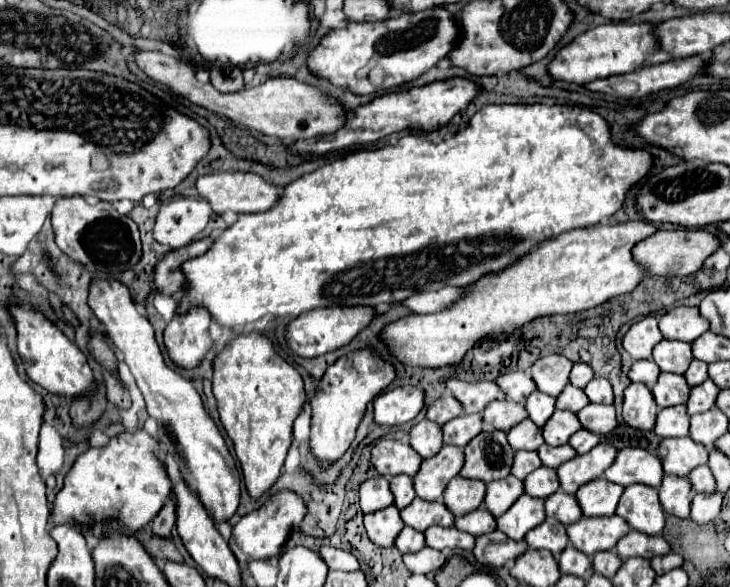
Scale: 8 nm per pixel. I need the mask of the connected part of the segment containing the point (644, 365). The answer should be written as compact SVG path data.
M642 359L642 361L634 361L632 369L628 371L628 379L632 383L644 383L648 387L652 387L656 383L660 375L660 369L658 365L654 365L654 361L648 361L648 359Z

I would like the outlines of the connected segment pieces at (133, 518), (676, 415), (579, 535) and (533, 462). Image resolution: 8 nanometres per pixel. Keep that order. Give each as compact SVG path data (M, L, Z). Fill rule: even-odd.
M140 429L134 435L120 433L120 435L112 437L110 443L104 447L98 447L98 449L90 447L86 453L82 453L76 459L76 463L72 465L72 469L68 471L68 475L64 479L64 487L56 493L54 509L52 509L52 527L66 525L66 519L70 519L76 525L90 527L92 535L96 539L104 537L104 529L108 527L110 519L118 519L118 523L122 527L130 529L132 533L128 533L128 535L134 535L134 531L144 529L164 507L164 503L172 491L172 483L170 483L170 477L164 467L164 457L166 457L166 453L160 449L158 441L154 437L150 437L144 429Z
M676 405L676 407L666 407L658 413L654 433L660 439L666 437L686 437L688 435L688 413L686 405Z
M618 515L592 517L592 519L582 517L580 521L568 527L568 539L576 549L592 557L598 551L614 549L618 539L622 539L628 531L630 527Z
M518 451L514 457L514 465L512 465L512 475L518 477L520 481L524 481L534 469L538 469L542 463L538 461L538 453L536 451Z

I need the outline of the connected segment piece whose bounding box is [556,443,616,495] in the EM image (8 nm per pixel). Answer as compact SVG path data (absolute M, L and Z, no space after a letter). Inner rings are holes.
M596 445L592 451L584 455L576 455L574 459L566 461L556 469L560 489L568 495L574 495L578 487L582 487L588 481L594 481L604 475L610 463L614 463L616 449L612 445Z

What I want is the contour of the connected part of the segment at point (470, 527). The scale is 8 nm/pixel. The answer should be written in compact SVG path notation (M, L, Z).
M480 507L480 509L476 509L468 515L456 517L454 527L458 531L466 531L466 533L478 537L478 535L486 535L486 533L494 531L496 529L496 519L484 507Z

